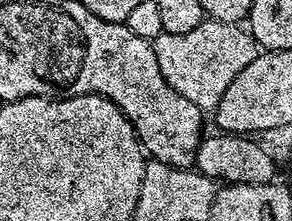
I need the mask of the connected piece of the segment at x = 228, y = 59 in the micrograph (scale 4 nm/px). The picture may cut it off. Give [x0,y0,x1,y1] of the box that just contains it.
[152,18,259,113]

